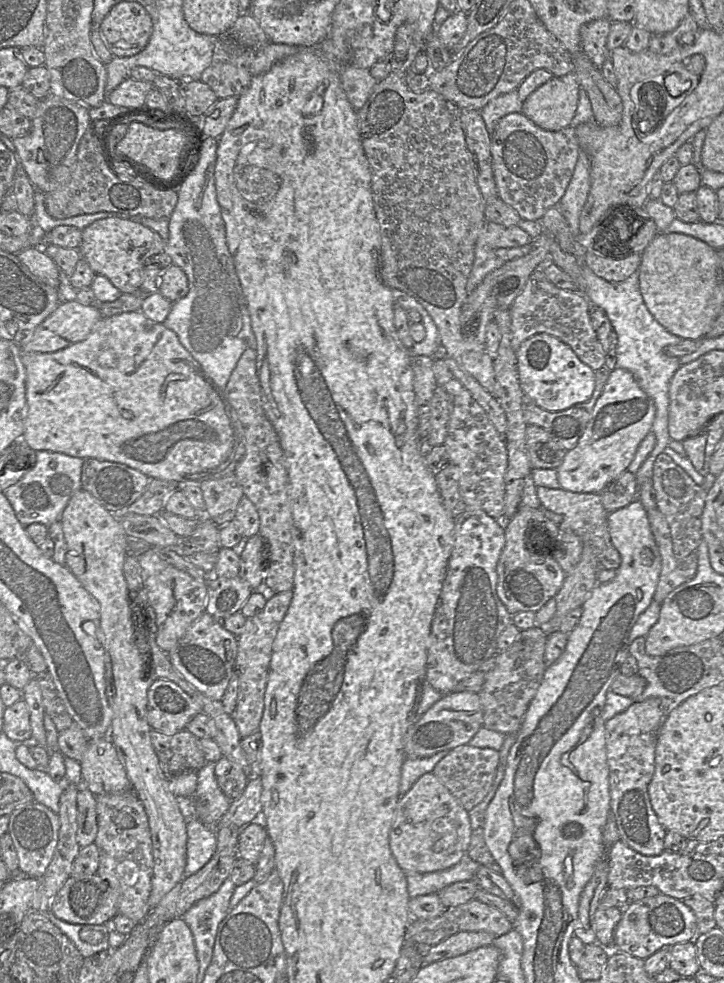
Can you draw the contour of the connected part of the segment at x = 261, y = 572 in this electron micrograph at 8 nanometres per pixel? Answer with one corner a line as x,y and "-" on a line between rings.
259,534
248,538
240,555
238,577
254,591
267,578
269,546

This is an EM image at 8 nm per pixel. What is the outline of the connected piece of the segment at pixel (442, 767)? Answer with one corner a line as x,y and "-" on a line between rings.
469,744
450,750
434,767
433,772
469,812
489,792
499,764
499,750

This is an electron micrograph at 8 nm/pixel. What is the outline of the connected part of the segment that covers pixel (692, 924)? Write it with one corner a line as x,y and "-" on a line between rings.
665,894
629,902
614,929
614,950
640,959
647,959
659,949
693,941
698,937
694,912
678,900

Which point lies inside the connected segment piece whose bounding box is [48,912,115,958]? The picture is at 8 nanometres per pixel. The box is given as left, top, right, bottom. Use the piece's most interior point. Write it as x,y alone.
89,939

